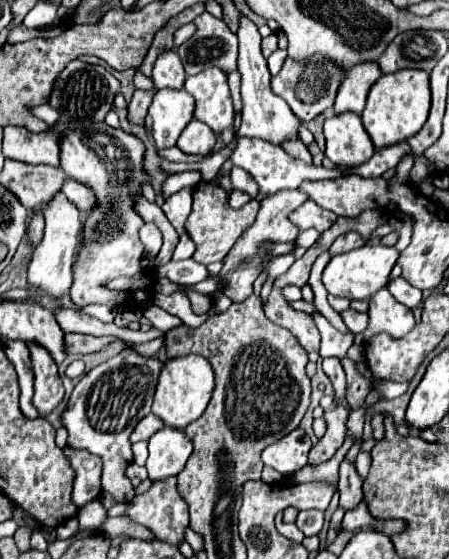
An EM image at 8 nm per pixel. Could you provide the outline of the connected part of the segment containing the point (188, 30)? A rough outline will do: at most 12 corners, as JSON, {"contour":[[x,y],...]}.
{"contour":[[193,22],[180,27],[174,34],[178,48],[196,31]]}

